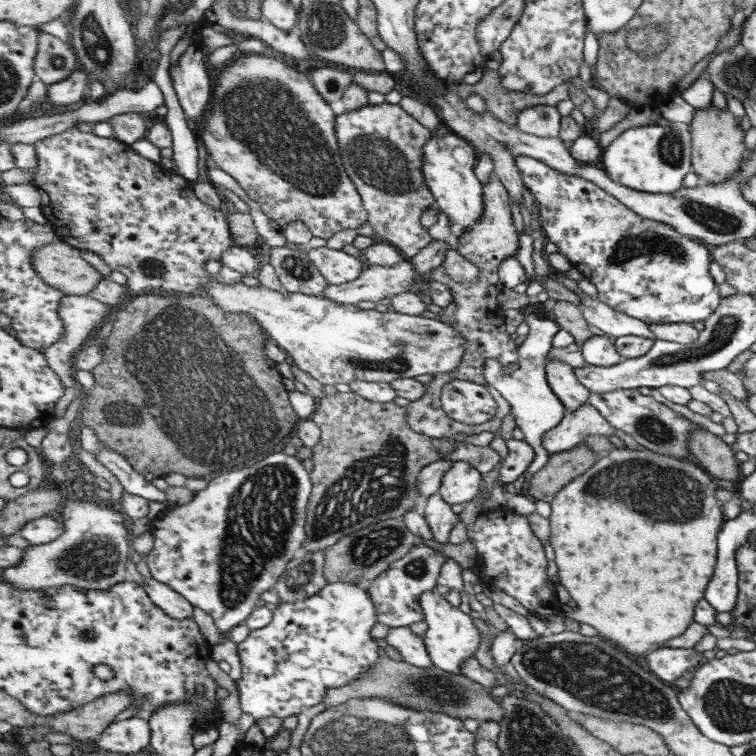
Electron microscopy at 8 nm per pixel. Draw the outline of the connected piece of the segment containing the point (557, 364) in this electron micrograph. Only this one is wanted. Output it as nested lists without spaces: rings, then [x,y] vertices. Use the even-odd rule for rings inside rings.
[[[561,360],[546,362],[549,385],[569,412],[577,412],[591,397],[591,391],[578,380],[573,366]]]

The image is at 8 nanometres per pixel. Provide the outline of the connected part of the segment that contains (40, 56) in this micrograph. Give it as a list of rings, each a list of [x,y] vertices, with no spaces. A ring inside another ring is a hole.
[[[39,32],[39,50],[35,56],[35,74],[45,84],[67,80],[81,66],[75,50],[53,34]]]

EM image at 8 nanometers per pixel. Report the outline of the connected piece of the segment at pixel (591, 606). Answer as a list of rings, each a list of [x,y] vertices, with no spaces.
[[[627,447],[613,449],[599,459],[585,474],[578,476],[571,484],[567,484],[556,495],[553,502],[553,514],[551,513],[548,517],[552,528],[551,546],[555,550],[560,583],[568,592],[571,592],[573,600],[577,602],[577,610],[567,609],[565,615],[579,623],[587,622],[595,626],[601,632],[601,636],[609,638],[611,642],[617,642],[621,648],[631,652],[629,656],[635,656],[635,654],[647,656],[649,652],[659,648],[661,642],[679,636],[693,622],[693,608],[697,600],[703,596],[705,584],[713,574],[716,563],[716,536],[725,520],[721,503],[714,496],[716,490],[714,479],[694,462],[660,455],[647,448],[631,450]]]

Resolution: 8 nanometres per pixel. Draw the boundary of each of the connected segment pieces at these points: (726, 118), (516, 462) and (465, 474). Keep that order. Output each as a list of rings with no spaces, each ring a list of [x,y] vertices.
[[[710,104],[704,109],[694,109],[688,128],[691,136],[691,164],[698,177],[704,178],[710,185],[723,182],[738,170],[747,152],[743,144],[744,132],[727,108],[719,109]]]
[[[509,439],[506,441],[509,453],[499,470],[499,478],[503,484],[513,483],[536,459],[536,449],[525,439]]]
[[[455,461],[444,474],[440,495],[449,504],[464,504],[481,490],[481,474],[470,462]]]

